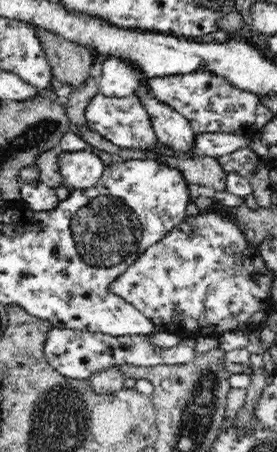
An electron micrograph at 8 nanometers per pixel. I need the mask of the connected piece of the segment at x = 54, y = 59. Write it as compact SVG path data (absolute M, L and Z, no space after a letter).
M35 27L45 58L58 84L80 87L88 76L95 57L87 47L78 46L74 42L61 38L48 30Z

